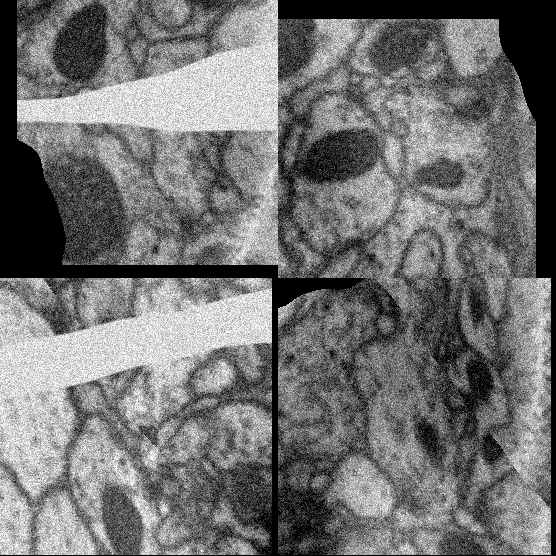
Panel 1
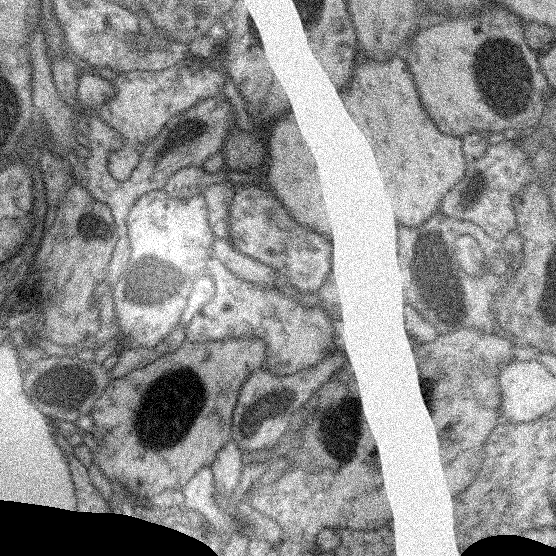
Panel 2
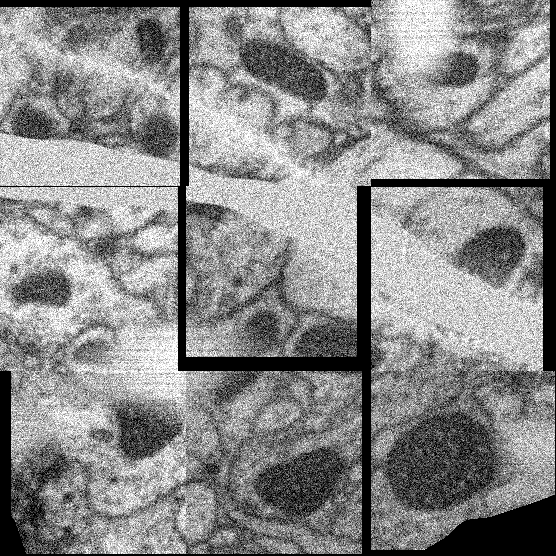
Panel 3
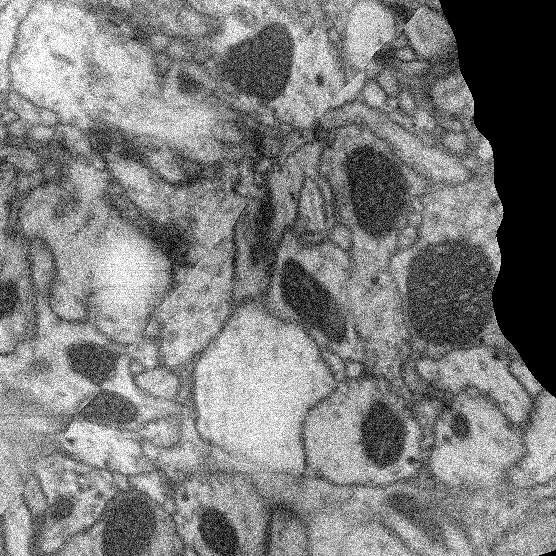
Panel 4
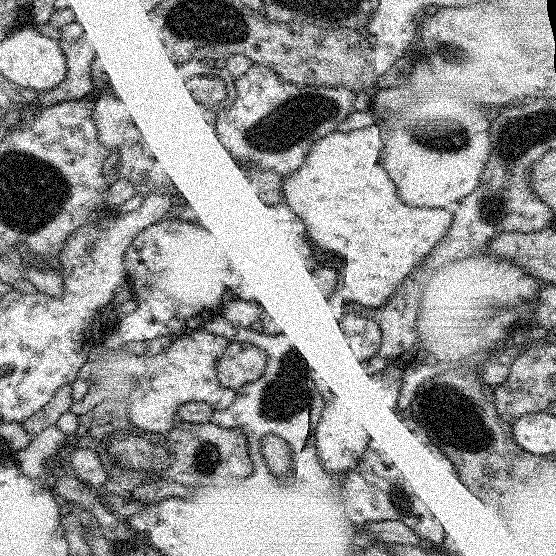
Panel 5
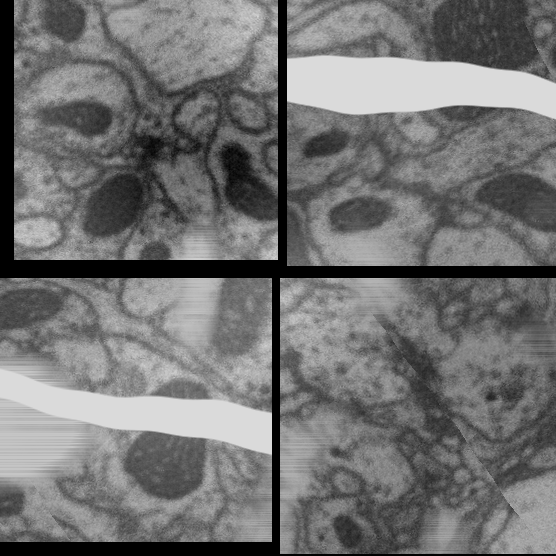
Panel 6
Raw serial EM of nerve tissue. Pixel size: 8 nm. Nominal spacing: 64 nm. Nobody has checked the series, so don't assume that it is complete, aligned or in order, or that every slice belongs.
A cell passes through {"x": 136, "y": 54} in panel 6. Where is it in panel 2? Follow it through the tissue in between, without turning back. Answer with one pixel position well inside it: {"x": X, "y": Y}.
{"x": 398, "y": 159}

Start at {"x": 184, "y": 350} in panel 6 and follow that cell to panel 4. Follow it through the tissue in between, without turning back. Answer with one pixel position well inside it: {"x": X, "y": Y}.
{"x": 437, "y": 164}

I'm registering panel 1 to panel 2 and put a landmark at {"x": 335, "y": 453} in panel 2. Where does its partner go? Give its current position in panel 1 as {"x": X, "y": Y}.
{"x": 426, "y": 424}

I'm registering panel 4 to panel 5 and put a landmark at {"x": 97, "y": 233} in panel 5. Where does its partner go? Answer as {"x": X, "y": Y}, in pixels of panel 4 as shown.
{"x": 236, "y": 136}

